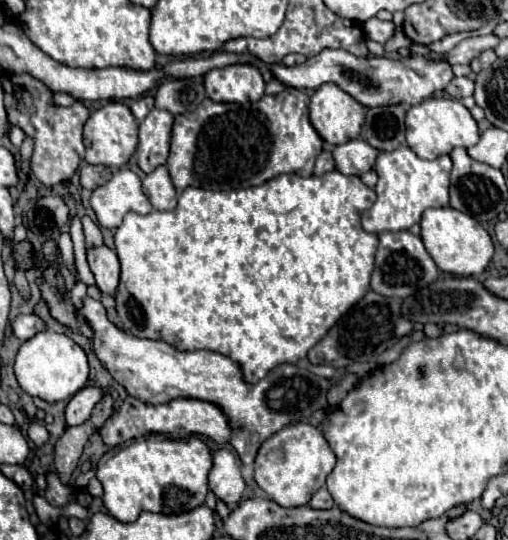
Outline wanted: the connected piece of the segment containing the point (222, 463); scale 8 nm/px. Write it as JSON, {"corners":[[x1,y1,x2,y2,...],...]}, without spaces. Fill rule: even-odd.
{"corners":[[220,449,218,453,214,453,214,465,208,479,214,495,226,505,234,505,240,501,244,493,244,479,240,475,238,459,232,451]]}

